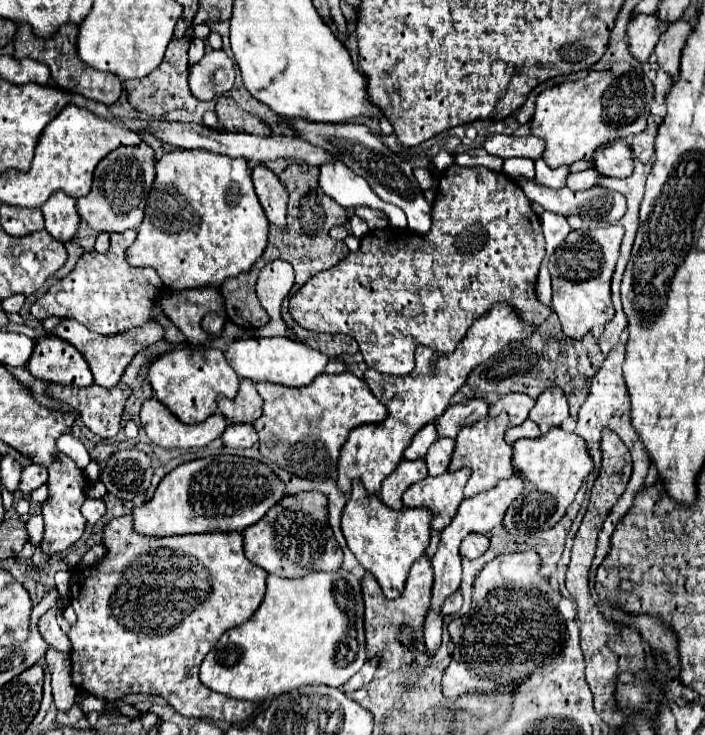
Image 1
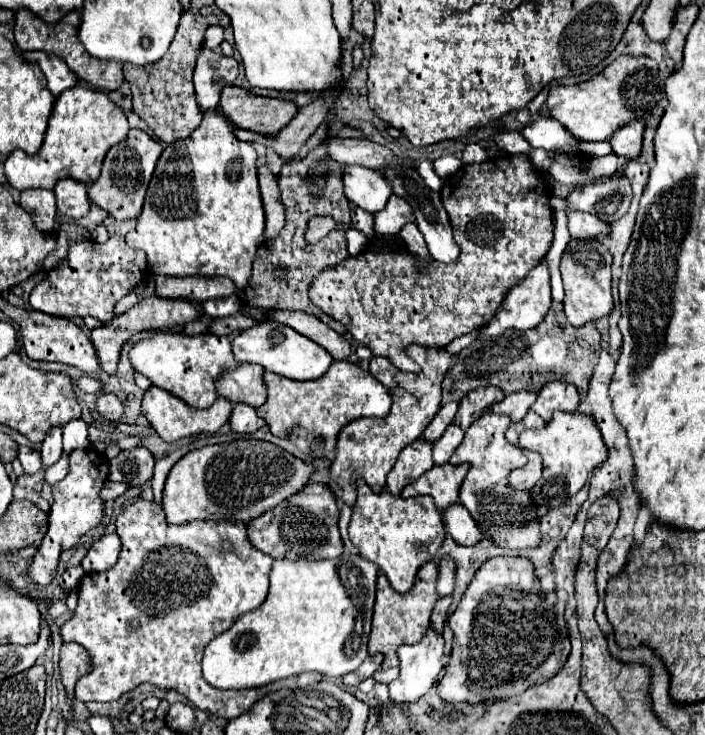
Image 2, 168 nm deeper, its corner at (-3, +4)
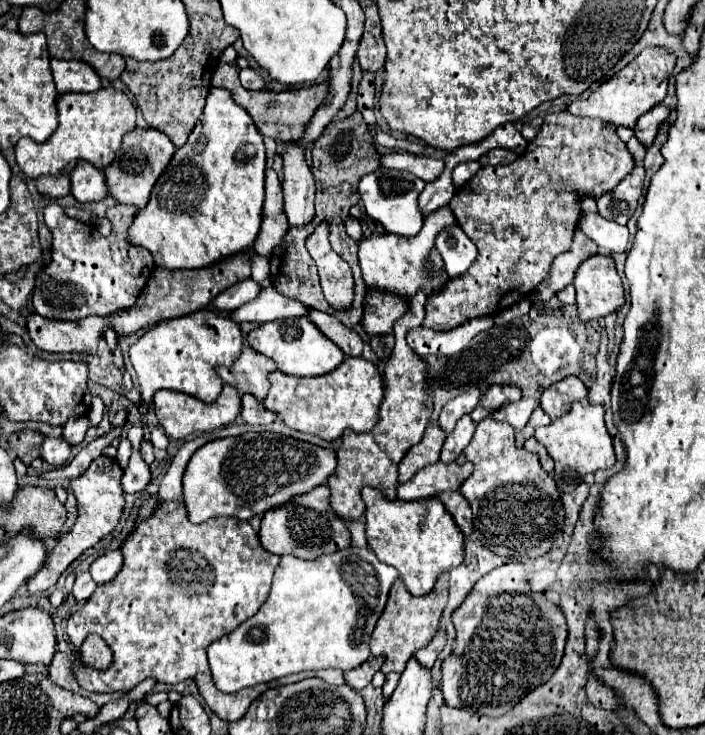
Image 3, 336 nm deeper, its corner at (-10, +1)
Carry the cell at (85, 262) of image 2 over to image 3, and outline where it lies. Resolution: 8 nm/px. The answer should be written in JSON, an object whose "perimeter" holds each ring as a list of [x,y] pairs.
{"perimeter":[[[58,204],[46,206],[44,218],[52,232],[52,262],[36,278],[32,296],[36,314],[54,320],[82,320],[86,316],[110,316],[118,308],[134,306],[154,264],[146,248],[132,246],[130,254],[128,238],[120,236],[120,204],[108,208],[108,220],[112,222],[112,234],[108,238],[100,236],[96,228],[66,216]]]}

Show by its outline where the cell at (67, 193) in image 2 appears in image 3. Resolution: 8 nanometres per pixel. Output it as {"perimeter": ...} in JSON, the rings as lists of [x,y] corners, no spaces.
{"perimeter":[[[78,162],[78,166],[70,174],[70,194],[80,204],[100,202],[108,194],[104,184],[104,172],[100,172],[98,168],[92,168],[92,164],[88,166],[84,162]]]}

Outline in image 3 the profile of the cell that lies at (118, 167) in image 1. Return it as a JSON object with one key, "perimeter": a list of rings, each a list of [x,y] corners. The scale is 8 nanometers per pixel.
{"perimeter":[[[134,128],[128,132],[122,140],[122,146],[114,158],[114,162],[104,170],[106,174],[106,186],[110,196],[116,198],[120,204],[132,204],[138,210],[142,210],[148,204],[150,192],[158,180],[158,176],[168,166],[170,158],[174,156],[174,144],[168,140],[166,134],[160,134],[160,130],[154,128]]]}

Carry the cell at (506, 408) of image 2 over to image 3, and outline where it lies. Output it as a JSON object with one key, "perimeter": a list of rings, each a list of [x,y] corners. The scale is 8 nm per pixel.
{"perimeter":[[[522,398],[518,402],[506,404],[502,408],[502,416],[504,416],[504,420],[508,424],[512,424],[514,430],[522,430],[536,406],[538,406],[538,400],[534,400],[534,398]]]}

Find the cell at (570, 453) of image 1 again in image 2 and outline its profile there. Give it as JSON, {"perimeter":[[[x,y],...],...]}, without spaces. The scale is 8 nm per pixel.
{"perimeter":[[[557,413],[553,419],[541,429],[529,429],[519,435],[519,445],[531,451],[537,451],[543,457],[543,477],[531,489],[533,501],[541,509],[555,509],[565,505],[569,497],[573,497],[587,481],[589,473],[601,465],[607,457],[607,449],[599,429],[595,427],[593,415],[587,413]]]}

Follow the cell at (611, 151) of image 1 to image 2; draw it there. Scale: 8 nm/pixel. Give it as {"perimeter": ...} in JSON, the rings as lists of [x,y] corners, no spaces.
{"perimeter":[[[629,121],[629,125],[623,125],[613,133],[611,145],[615,155],[635,159],[637,153],[641,153],[641,141],[643,141],[643,129],[645,121]]]}

